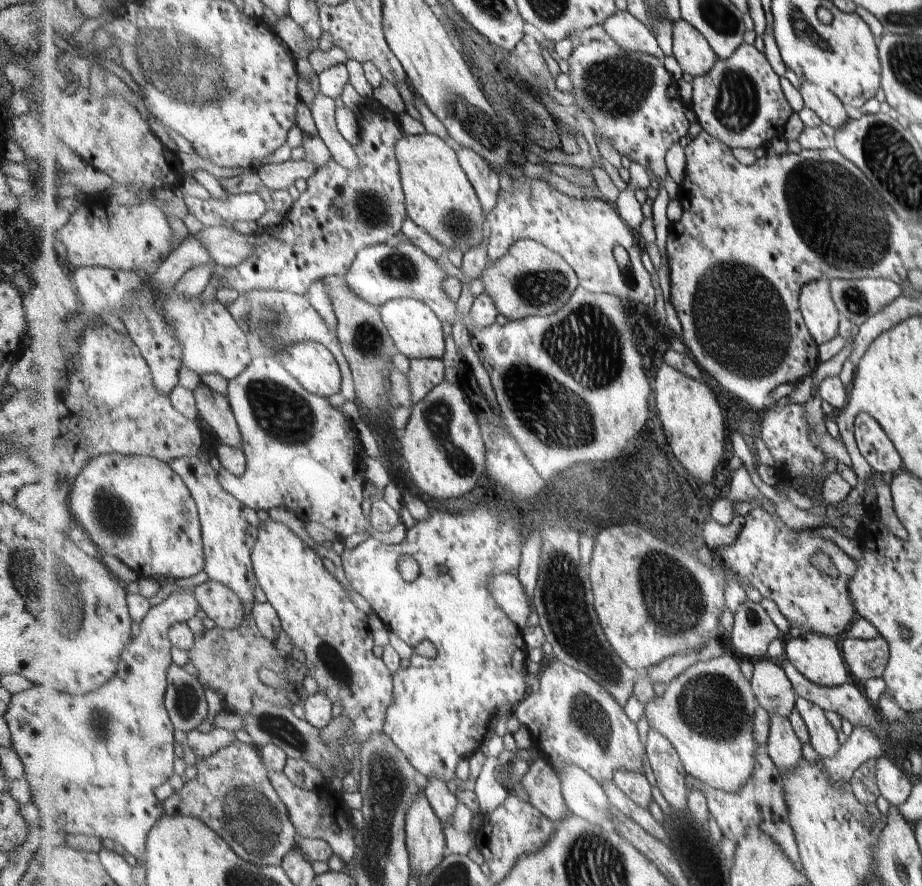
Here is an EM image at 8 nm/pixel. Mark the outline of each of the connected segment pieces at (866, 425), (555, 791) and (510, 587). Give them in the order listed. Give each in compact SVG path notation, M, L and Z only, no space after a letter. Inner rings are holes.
M868 412L856 416L854 436L862 456L873 472L891 472L895 475L902 470L900 456L887 438L886 430Z
M539 758L529 765L525 779L522 780L529 793L529 801L545 816L558 823L571 812L562 793L559 775L552 764L543 759Z
M493 575L489 588L501 610L505 611L521 630L529 627L529 614L533 610L533 602L517 575Z

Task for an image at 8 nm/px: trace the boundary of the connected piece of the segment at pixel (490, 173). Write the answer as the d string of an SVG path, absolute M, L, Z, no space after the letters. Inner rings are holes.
M460 147L457 152L462 167L478 192L484 211L489 214L496 207L500 195L498 172L475 150Z

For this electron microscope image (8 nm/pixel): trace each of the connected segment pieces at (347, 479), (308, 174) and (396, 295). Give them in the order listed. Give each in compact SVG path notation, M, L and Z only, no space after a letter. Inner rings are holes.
M275 356L255 357L245 372L228 384L228 399L235 413L246 452L246 473L235 476L222 467L223 486L240 501L255 510L273 510L283 506L302 520L312 520L335 531L343 538L357 532L373 532L363 514L365 488L365 448L357 431L357 422L345 418L328 399L309 392Z
M290 158L283 163L265 163L258 173L267 189L272 192L290 189L299 178L309 180L318 169L313 161L295 161Z
M402 241L394 247L385 244L363 249L358 258L352 264L349 272L344 276L350 289L353 289L359 296L368 300L371 304L379 307L391 299L400 299L407 297L409 299L417 299L426 302L438 315L442 321L450 324L455 322L455 314L457 314L457 306L455 301L447 294L444 282L447 280L447 274L443 269L443 264L437 259L431 258L429 254L425 254L421 248L411 244L409 241Z

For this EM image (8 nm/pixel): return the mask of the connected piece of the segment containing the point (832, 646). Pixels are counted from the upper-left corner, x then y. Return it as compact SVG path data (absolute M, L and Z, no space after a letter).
M801 632L798 637L786 642L786 657L802 672L809 680L826 687L840 687L851 682L850 668L842 650L839 650L833 637L816 632Z

